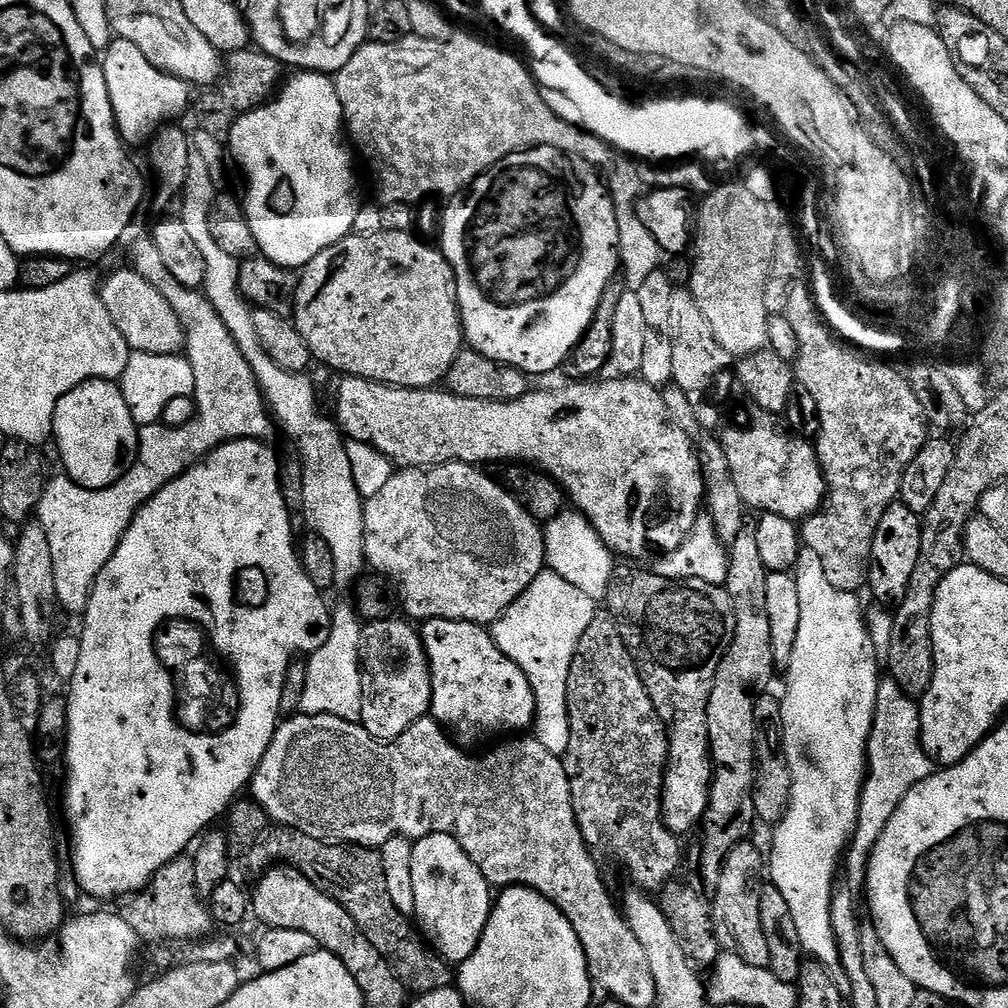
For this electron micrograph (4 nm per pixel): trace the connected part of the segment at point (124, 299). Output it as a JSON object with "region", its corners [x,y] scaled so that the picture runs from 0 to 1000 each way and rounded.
{"region":[[[133,268],[127,270],[111,270],[102,275],[99,283],[99,295],[109,312],[113,315],[113,323],[121,327],[121,335],[125,335],[131,349],[144,349],[158,353],[174,353],[184,348],[183,324],[173,312],[169,300],[145,280],[145,276],[138,274]]]}

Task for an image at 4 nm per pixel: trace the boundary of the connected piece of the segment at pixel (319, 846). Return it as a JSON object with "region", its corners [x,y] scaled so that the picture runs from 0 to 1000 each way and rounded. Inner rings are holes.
{"region":[[[278,819],[273,823],[275,825],[267,824],[260,835],[246,843],[244,854],[248,864],[261,867],[271,859],[295,861],[299,869],[308,871],[312,879],[334,893],[348,907],[359,927],[363,927],[373,941],[389,953],[389,960],[406,985],[420,986],[449,979],[449,957],[438,950],[436,943],[430,942],[415,924],[414,918],[387,895],[376,844],[340,835],[313,833],[291,821]]]}

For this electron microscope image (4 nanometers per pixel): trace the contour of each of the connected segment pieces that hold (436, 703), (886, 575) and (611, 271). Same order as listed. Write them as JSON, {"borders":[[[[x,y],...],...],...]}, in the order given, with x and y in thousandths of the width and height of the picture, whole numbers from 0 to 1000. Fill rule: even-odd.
{"borders":[[[[422,615],[416,629],[429,663],[427,706],[441,723],[460,735],[516,728],[519,722],[529,721],[532,713],[530,685],[522,669],[518,669],[515,661],[489,637],[483,622],[461,615]]],[[[895,499],[884,500],[871,518],[871,526],[865,539],[865,563],[861,567],[861,579],[865,583],[865,595],[870,600],[888,601],[899,593],[899,581],[903,581],[903,569],[911,558],[913,526],[915,516],[912,511]]],[[[523,147],[521,151],[512,151],[509,155],[503,155],[496,160],[485,171],[478,172],[468,186],[463,188],[461,194],[453,192],[447,195],[443,199],[444,207],[440,210],[440,219],[437,222],[435,245],[450,268],[452,300],[456,304],[456,320],[460,326],[461,338],[482,355],[510,363],[529,374],[536,373],[539,369],[550,368],[567,352],[571,340],[579,333],[579,328],[587,322],[587,316],[593,308],[593,300],[597,296],[597,288],[601,288],[601,284],[615,266],[613,220],[607,195],[601,189],[600,184],[599,187],[595,184],[595,179],[591,176],[594,174],[590,170],[579,169],[583,171],[575,172],[570,165],[572,166],[568,156],[560,154],[553,147]]]]}

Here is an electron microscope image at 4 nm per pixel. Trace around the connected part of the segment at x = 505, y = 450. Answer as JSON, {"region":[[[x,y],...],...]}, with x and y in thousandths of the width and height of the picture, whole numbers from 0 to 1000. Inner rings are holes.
{"region":[[[341,373],[338,381],[333,385],[331,416],[345,437],[363,438],[367,442],[371,442],[371,446],[384,452],[390,461],[396,462],[398,465],[432,464],[434,460],[451,460],[453,458],[469,462],[484,462],[480,460],[488,460],[491,456],[504,456],[500,458],[515,458],[520,462],[531,462],[537,468],[544,469],[560,485],[560,491],[565,497],[566,503],[583,515],[585,522],[594,530],[597,538],[606,548],[612,553],[619,552],[615,554],[623,558],[643,558],[639,556],[645,555],[644,557],[646,557],[648,554],[664,552],[683,537],[683,531],[686,530],[690,517],[695,515],[696,501],[700,496],[698,468],[694,464],[694,450],[690,447],[689,440],[681,431],[681,427],[677,427],[677,423],[673,423],[667,417],[656,386],[642,381],[637,375],[606,376],[596,376],[594,379],[563,379],[561,380],[561,385],[552,385],[549,389],[525,387],[521,393],[510,399],[478,399],[466,395],[454,395],[443,387],[391,385],[387,381],[376,381],[354,373]]]}

